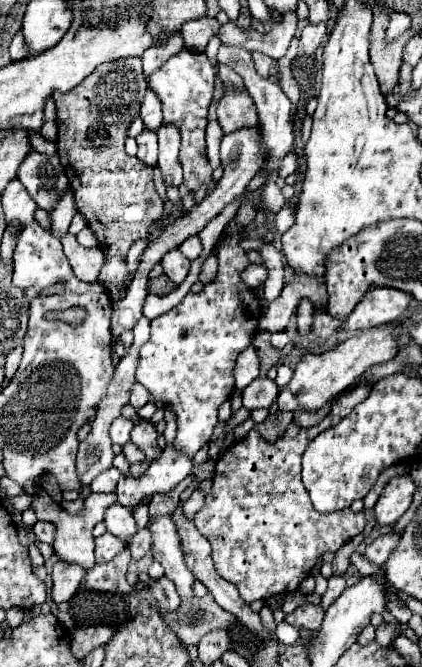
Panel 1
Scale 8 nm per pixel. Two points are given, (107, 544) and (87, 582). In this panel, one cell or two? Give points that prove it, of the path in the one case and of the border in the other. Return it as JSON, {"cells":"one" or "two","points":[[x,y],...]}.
{"cells":"two","points":[[97,565],[103,565],[104,563],[108,563],[108,561],[111,561],[120,551],[123,551],[123,548],[125,547],[126,543]]}

